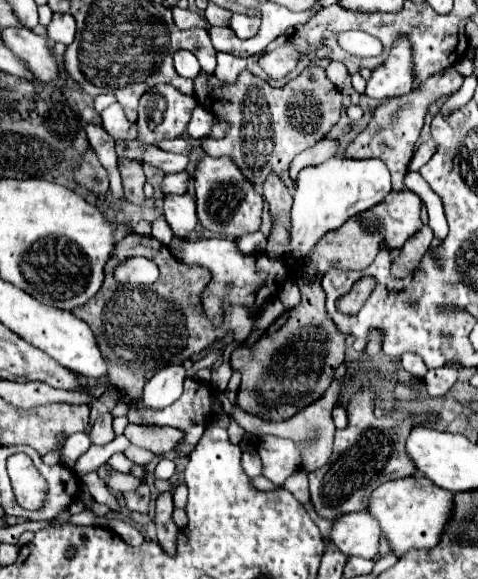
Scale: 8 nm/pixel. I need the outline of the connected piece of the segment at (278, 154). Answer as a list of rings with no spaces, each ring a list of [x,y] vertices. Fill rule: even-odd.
[[[309,65],[301,75],[291,79],[285,87],[273,89],[267,81],[251,71],[241,71],[235,83],[221,83],[215,75],[201,71],[193,79],[195,99],[201,107],[211,111],[217,119],[227,121],[231,127],[225,137],[205,137],[201,149],[211,157],[227,155],[243,171],[243,175],[261,187],[269,173],[279,175],[287,187],[293,189],[289,179],[289,165],[307,147],[321,141],[329,129],[339,121],[341,91],[327,79],[325,71]],[[299,125],[299,127],[297,127]]]

